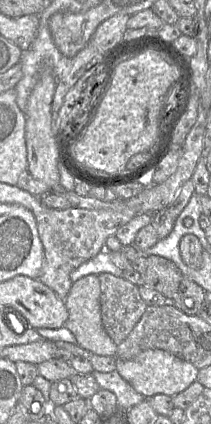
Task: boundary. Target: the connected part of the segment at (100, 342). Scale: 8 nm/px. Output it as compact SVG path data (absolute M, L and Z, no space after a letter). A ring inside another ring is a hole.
M87 275L74 282L64 300L68 319L64 325L76 338L76 344L96 355L114 356L117 345L106 333L101 320L100 283L97 275Z

